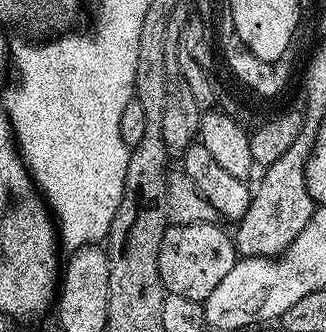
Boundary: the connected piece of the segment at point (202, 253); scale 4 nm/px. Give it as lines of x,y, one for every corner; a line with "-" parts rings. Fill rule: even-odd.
191,223
190,225
170,224
163,235
163,247
159,247
159,275
166,294
183,295
183,299
205,302
211,291
222,282
227,271
234,267
239,258
234,238
220,229
220,224

